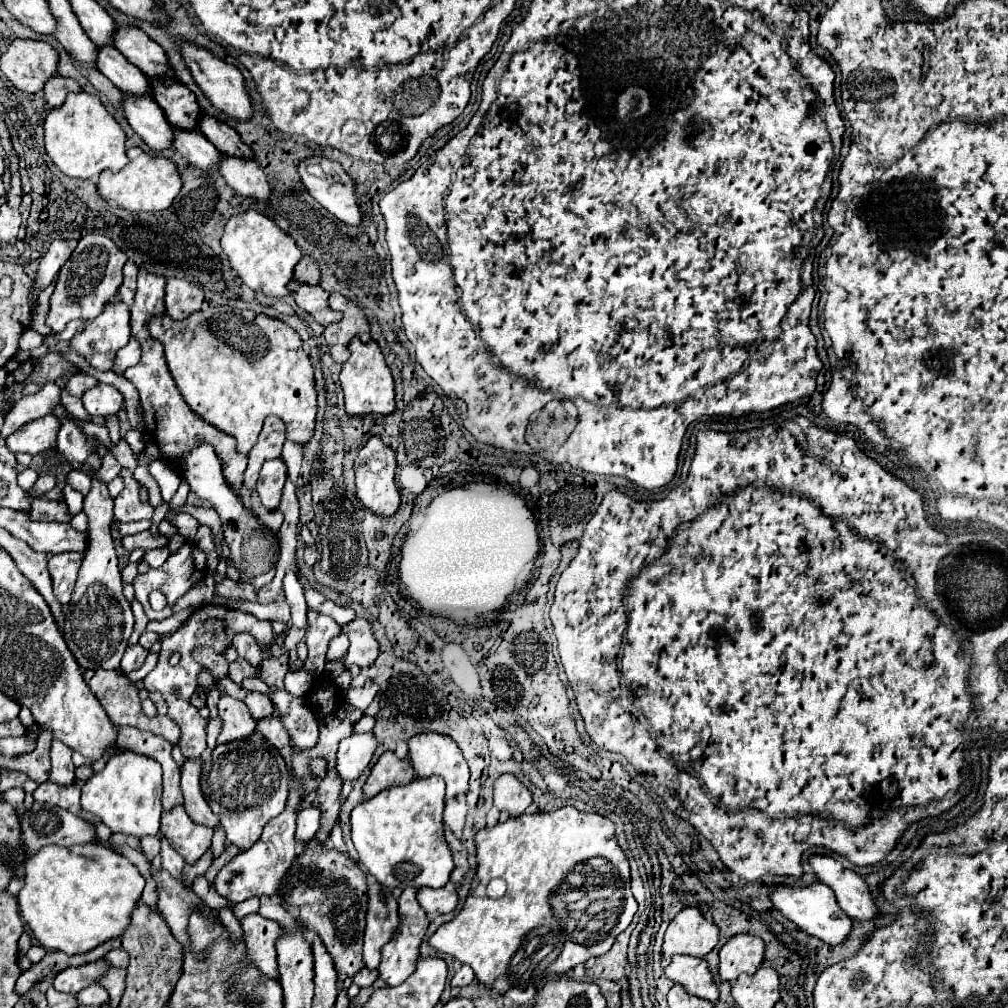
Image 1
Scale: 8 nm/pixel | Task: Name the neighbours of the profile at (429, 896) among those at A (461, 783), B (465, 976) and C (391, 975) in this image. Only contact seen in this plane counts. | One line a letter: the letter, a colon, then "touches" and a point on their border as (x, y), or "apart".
A: apart
B: apart
C: touches (420, 904)

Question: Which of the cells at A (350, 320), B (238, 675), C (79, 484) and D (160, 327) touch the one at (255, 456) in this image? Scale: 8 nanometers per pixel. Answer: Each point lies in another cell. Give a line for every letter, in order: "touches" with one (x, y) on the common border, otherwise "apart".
A: apart
B: apart
C: apart
D: touches (262, 426)

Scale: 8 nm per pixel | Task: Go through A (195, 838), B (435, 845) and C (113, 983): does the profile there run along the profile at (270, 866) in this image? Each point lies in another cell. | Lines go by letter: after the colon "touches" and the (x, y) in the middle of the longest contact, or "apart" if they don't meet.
A: apart
B: apart
C: apart

